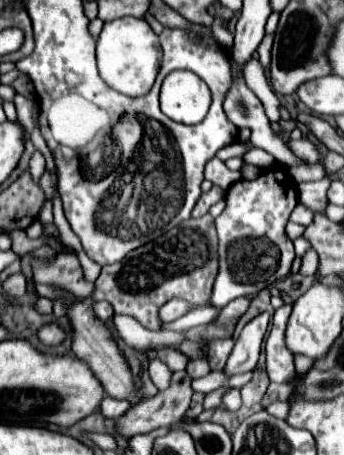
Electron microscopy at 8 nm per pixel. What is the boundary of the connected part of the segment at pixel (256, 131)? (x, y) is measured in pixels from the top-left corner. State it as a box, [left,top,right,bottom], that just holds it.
[223,71,301,165]

